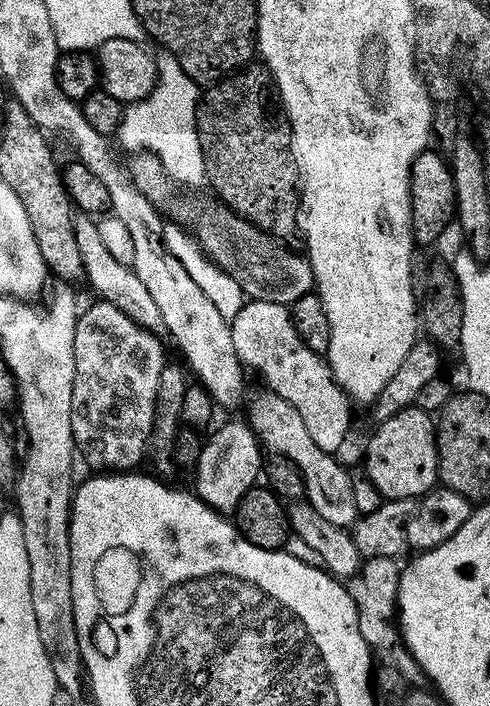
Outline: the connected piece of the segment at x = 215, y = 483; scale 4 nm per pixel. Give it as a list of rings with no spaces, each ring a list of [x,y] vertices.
[[[247,426],[220,428],[209,440],[207,437],[203,441],[200,457],[194,469],[196,475],[194,492],[204,504],[215,508],[217,512],[232,514],[239,509],[240,500],[248,493],[249,488],[257,483],[261,472],[262,448],[256,439],[256,433]]]

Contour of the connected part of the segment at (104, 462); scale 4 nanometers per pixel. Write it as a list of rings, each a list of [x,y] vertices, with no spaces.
[[[95,303],[79,313],[74,330],[74,398],[70,398],[72,442],[79,459],[81,456],[92,470],[115,470],[123,474],[135,469],[135,464],[145,459],[154,422],[158,378],[164,369],[166,357],[157,333],[122,314],[118,306]]]

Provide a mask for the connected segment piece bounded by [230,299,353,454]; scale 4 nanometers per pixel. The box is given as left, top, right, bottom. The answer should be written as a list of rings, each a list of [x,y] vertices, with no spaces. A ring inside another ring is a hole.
[[[249,299],[240,307],[238,314],[230,323],[234,350],[245,369],[252,371],[253,368],[254,371],[260,372],[261,378],[268,383],[267,391],[278,394],[286,402],[290,402],[290,406],[294,406],[298,414],[302,414],[302,422],[306,422],[306,430],[310,430],[310,438],[314,438],[314,442],[318,442],[322,450],[333,454],[339,453],[339,448],[343,446],[344,439],[348,436],[348,423],[352,420],[353,405],[350,403],[348,393],[334,378],[327,359],[321,353],[310,350],[310,346],[306,346],[302,338],[298,338],[298,330],[294,330],[291,311],[283,304]]]

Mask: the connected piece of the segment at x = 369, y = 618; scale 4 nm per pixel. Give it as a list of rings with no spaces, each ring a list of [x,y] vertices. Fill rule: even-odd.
[[[373,555],[362,565],[358,573],[351,577],[346,584],[351,600],[358,614],[358,630],[364,645],[370,649],[375,661],[382,668],[394,669],[407,681],[423,681],[425,674],[417,660],[405,647],[399,627],[396,625],[396,607],[398,586],[400,585],[401,565],[391,555]]]

